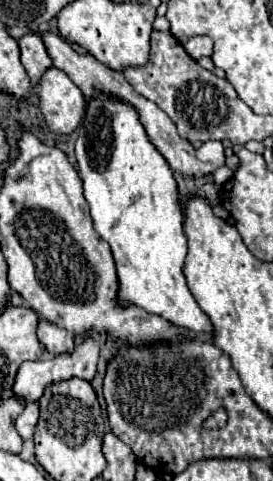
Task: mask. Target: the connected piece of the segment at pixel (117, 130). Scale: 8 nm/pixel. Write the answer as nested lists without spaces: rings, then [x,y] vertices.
[[[105,95],[91,99],[87,105],[87,115],[79,127],[75,155],[77,155],[79,175],[83,179],[85,199],[91,207],[95,231],[111,245],[111,253],[115,259],[117,283],[119,283],[115,303],[119,307],[137,305],[147,313],[159,315],[169,323],[173,323],[175,327],[181,327],[193,335],[195,333],[213,335],[213,323],[209,315],[205,315],[199,309],[181,271],[187,255],[187,239],[183,233],[183,211],[179,205],[177,183],[173,179],[169,163],[149,143],[143,125],[137,119],[135,109],[127,103],[119,103]]]

